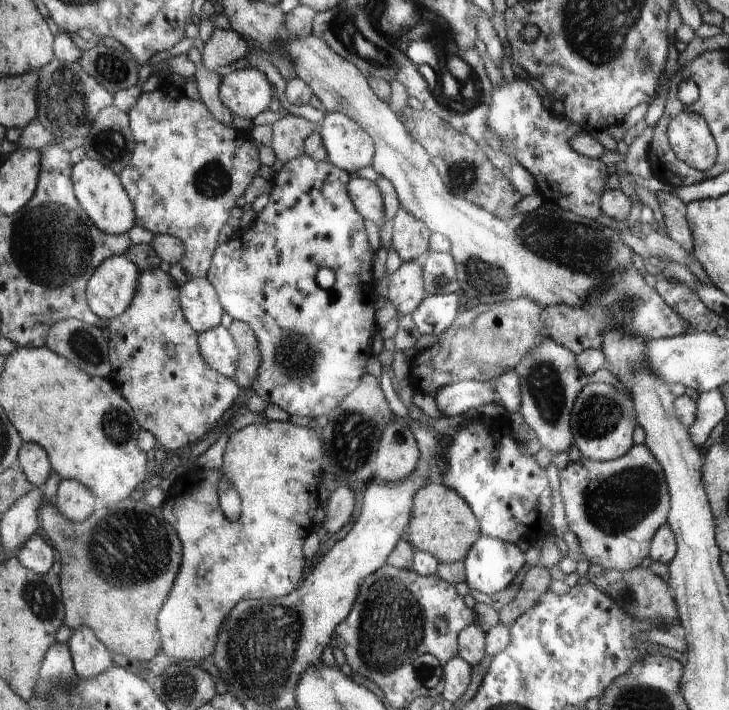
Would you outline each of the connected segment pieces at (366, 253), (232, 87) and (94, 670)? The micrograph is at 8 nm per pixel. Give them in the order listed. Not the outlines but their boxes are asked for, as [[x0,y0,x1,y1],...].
[[207,155,378,418],[220,67,272,120],[68,626,114,678]]

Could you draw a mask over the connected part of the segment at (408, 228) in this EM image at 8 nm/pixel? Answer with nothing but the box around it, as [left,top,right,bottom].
[392,208,434,262]

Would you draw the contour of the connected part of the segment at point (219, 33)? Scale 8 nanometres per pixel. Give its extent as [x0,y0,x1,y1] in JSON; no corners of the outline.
[202,28,249,72]

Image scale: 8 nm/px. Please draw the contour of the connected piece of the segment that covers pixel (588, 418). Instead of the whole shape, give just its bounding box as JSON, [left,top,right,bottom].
[572,382,638,462]

